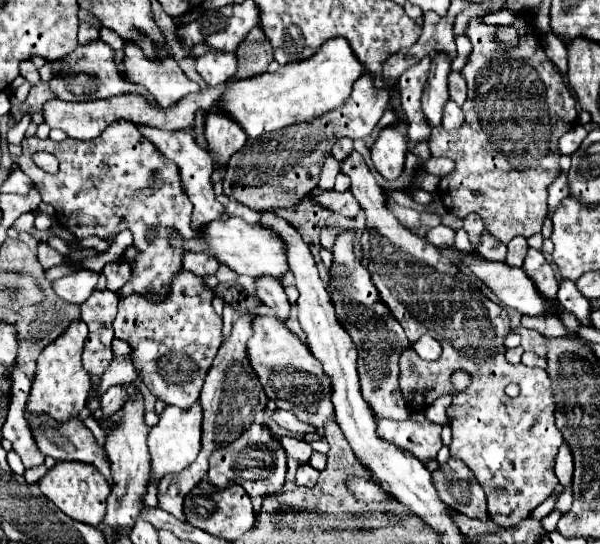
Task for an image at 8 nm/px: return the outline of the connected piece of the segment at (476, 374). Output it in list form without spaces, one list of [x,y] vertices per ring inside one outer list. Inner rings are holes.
[[[355,151],[351,153],[343,165],[341,171],[351,177],[351,193],[359,201],[361,209],[367,217],[367,231],[361,235],[361,251],[363,259],[369,263],[367,271],[373,279],[373,285],[377,287],[383,303],[389,307],[391,315],[401,323],[405,329],[405,335],[409,339],[407,351],[401,353],[399,367],[401,367],[401,391],[407,401],[407,407],[411,411],[425,411],[437,397],[451,393],[453,403],[447,409],[449,425],[453,429],[453,449],[451,457],[463,459],[469,469],[475,473],[477,481],[485,489],[487,495],[487,513],[489,517],[501,525],[511,527],[519,523],[521,519],[527,519],[531,511],[543,503],[559,483],[555,475],[555,455],[559,451],[559,445],[563,443],[563,435],[559,435],[559,429],[555,427],[555,399],[551,395],[551,379],[547,371],[543,369],[531,369],[525,365],[511,365],[505,359],[505,337],[511,331],[509,327],[509,315],[505,307],[499,303],[493,303],[487,299],[479,287],[459,271],[457,261],[443,251],[439,253],[437,247],[427,243],[423,237],[411,233],[405,229],[395,215],[389,211],[389,201],[383,189],[375,183],[375,177],[367,169],[363,157]],[[421,335],[431,335],[441,343],[441,357],[437,361],[423,361],[413,351],[413,343]],[[455,371],[465,371],[471,375],[471,385],[465,391],[455,391],[451,387],[451,375]],[[509,383],[517,383],[521,387],[519,397],[509,399],[505,395],[505,387]]]

